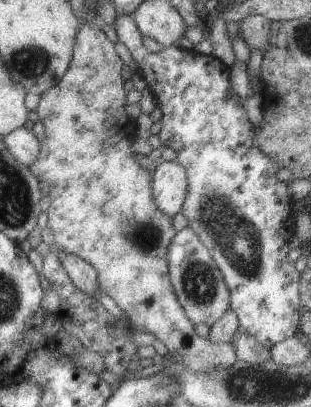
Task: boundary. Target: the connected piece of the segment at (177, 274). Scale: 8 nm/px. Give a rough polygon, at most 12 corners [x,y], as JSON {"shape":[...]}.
{"shape":[[190,225],[172,237],[172,291],[194,327],[212,327],[230,293]]}

